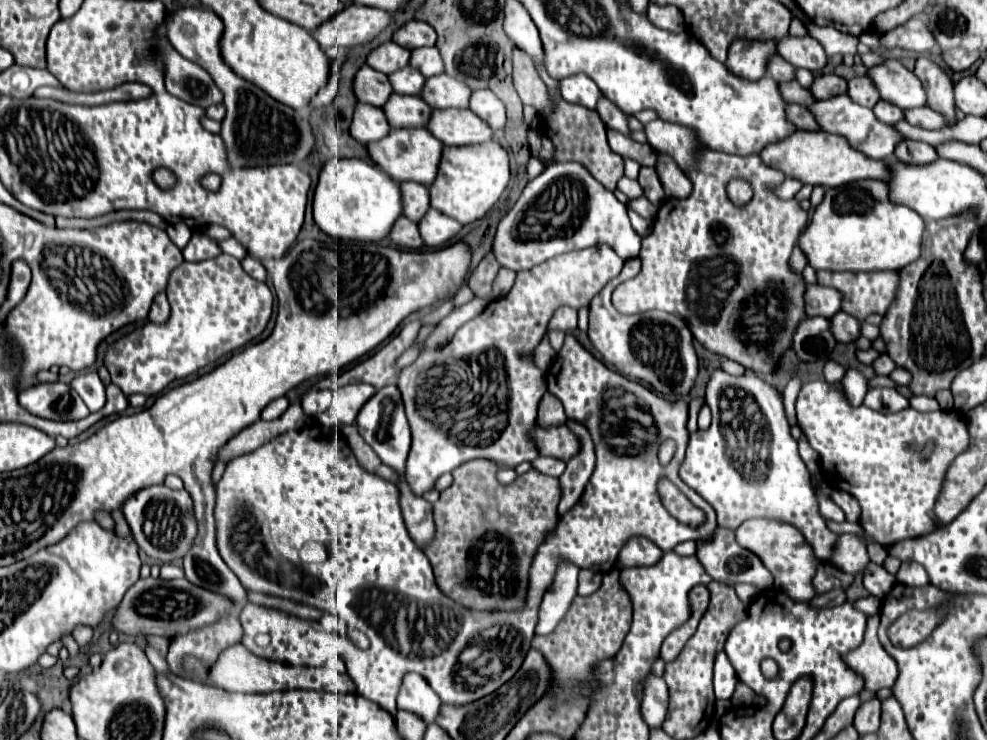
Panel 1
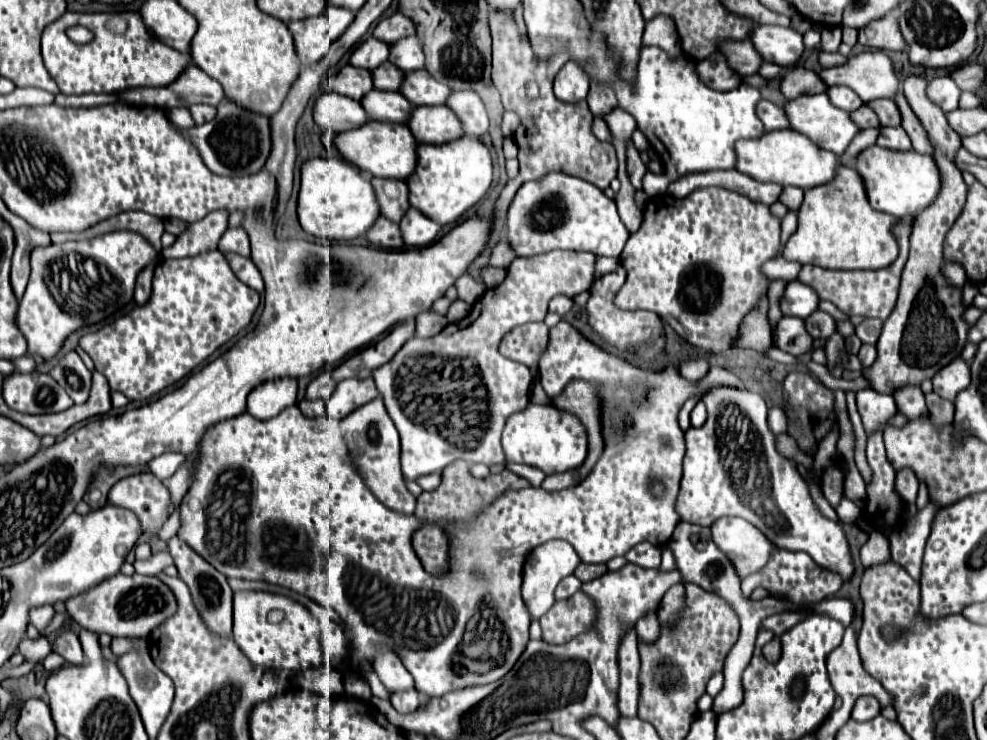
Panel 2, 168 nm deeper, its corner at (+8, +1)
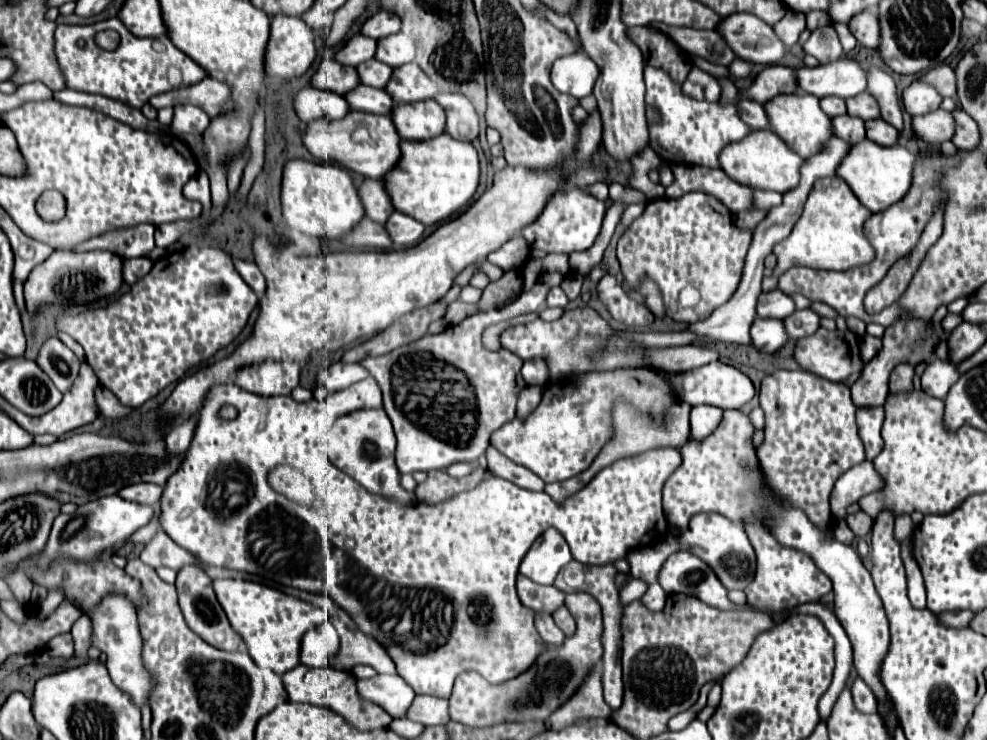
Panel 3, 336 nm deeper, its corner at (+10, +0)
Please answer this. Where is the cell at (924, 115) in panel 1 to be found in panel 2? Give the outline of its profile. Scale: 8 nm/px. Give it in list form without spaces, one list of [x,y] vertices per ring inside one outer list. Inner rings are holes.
[[[874,100],[874,102],[868,102],[868,106],[872,106],[872,110],[878,114],[882,126],[900,126],[902,124],[902,114],[894,100]]]

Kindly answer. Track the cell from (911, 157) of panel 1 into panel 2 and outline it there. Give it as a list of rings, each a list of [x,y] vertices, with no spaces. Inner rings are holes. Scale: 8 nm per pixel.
[[[882,128],[876,144],[890,150],[912,150],[912,142],[902,128]]]

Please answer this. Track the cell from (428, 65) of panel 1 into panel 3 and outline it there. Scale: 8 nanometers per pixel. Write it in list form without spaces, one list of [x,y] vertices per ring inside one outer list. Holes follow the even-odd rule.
[[[402,33],[388,35],[386,39],[378,39],[374,57],[378,61],[390,65],[392,69],[396,69],[396,67],[410,63],[414,59],[414,41]]]

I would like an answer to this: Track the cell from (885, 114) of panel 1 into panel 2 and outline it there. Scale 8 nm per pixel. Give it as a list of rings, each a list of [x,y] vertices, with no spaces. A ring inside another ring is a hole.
[[[862,104],[858,110],[854,110],[852,114],[852,120],[860,126],[860,128],[868,128],[868,126],[880,126],[880,120],[876,118],[876,112],[870,108],[870,106],[866,106],[866,104]]]

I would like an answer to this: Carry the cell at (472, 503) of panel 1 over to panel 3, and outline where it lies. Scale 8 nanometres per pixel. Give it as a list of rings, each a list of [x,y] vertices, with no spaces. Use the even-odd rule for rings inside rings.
[[[476,469],[474,473],[470,473],[468,477],[462,477],[462,479],[452,479],[448,477],[444,471],[430,471],[428,473],[428,479],[424,483],[418,485],[418,501],[420,503],[440,503],[460,491],[470,491],[474,489],[482,479],[490,477],[492,473],[490,471],[482,471],[482,469]]]

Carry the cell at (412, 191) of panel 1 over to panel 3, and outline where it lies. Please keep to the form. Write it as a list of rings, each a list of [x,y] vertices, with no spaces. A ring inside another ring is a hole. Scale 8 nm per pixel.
[[[364,179],[364,183],[358,187],[362,191],[362,203],[366,203],[366,217],[374,219],[376,223],[386,223],[390,213],[394,211],[382,181],[378,179]]]

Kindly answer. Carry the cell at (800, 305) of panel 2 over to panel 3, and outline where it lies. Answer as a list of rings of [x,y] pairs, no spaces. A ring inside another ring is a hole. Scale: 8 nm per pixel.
[[[780,289],[762,293],[758,297],[758,317],[774,317],[774,319],[784,319],[794,313],[794,301],[782,293]]]

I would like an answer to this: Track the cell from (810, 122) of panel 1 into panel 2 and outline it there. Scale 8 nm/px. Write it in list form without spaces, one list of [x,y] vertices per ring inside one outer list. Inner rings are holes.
[[[762,100],[762,102],[758,104],[758,110],[756,110],[756,112],[760,114],[760,120],[764,122],[764,128],[766,128],[766,130],[790,128],[790,122],[788,122],[788,118],[786,118],[784,108],[780,108],[780,106],[776,106],[776,104],[768,102],[768,100]]]

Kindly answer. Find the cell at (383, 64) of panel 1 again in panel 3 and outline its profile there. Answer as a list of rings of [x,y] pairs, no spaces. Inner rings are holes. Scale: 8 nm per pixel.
[[[354,35],[344,43],[342,49],[336,51],[334,59],[342,65],[356,67],[356,65],[372,59],[374,51],[376,51],[376,41],[374,39],[364,37],[364,35]]]

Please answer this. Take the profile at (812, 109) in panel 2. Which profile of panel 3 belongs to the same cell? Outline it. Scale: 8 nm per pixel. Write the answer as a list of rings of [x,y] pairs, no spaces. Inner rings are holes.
[[[808,93],[798,95],[778,95],[778,99],[772,99],[764,105],[766,115],[770,115],[770,129],[792,149],[798,151],[804,159],[810,155],[822,151],[822,145],[832,137],[832,123],[830,117],[820,109],[818,97]]]

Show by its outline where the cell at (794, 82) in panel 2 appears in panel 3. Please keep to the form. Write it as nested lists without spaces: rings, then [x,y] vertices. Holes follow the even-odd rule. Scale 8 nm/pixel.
[[[782,65],[766,67],[764,71],[760,71],[756,75],[756,79],[752,81],[752,85],[748,89],[740,91],[740,95],[754,99],[756,103],[762,103],[762,105],[782,93],[796,93],[794,69],[788,69]]]

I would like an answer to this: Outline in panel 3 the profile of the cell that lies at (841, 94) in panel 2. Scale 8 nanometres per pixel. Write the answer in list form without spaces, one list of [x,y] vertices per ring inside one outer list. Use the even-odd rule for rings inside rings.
[[[824,97],[820,99],[820,105],[822,105],[822,111],[826,111],[826,115],[830,117],[846,113],[846,103],[840,97]]]

